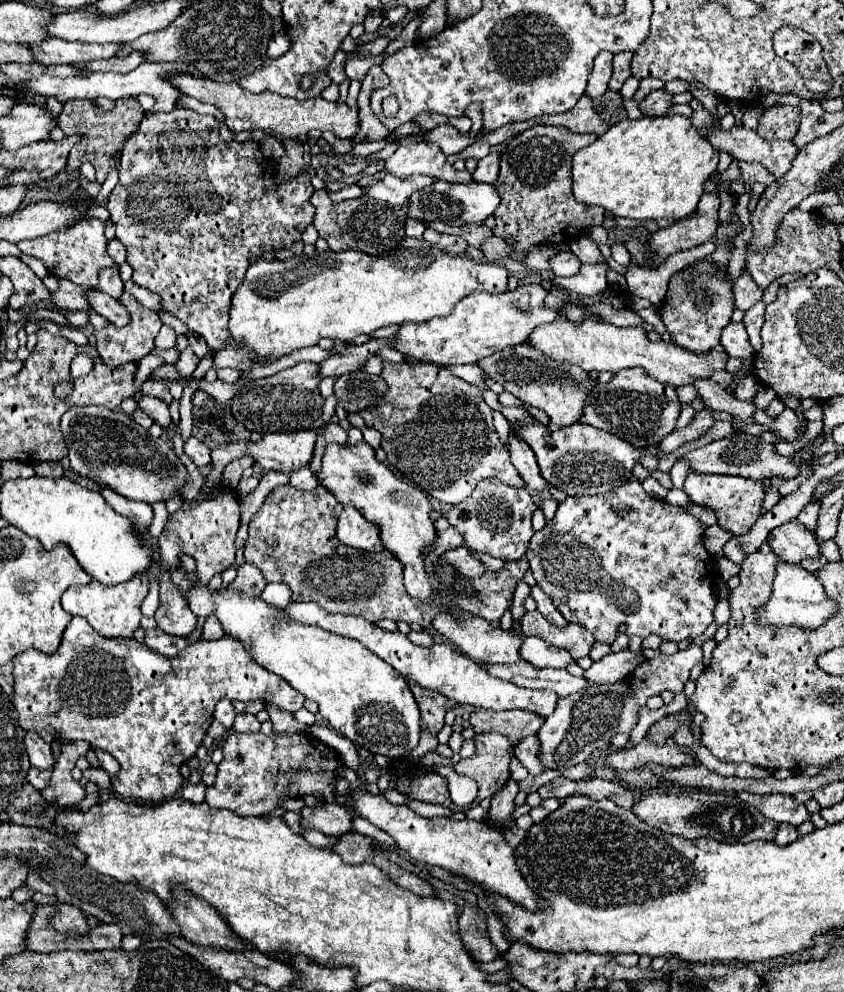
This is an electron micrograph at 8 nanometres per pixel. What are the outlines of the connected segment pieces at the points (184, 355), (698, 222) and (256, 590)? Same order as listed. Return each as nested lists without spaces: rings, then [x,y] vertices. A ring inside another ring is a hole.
[[[190,348],[181,352],[178,361],[174,364],[176,370],[183,376],[189,377],[195,371],[200,360]]]
[[[704,194],[698,202],[694,216],[678,220],[676,224],[654,232],[650,240],[650,246],[656,256],[654,264],[658,266],[674,252],[688,250],[712,240],[712,236],[718,230],[718,208],[720,208],[720,196]]]
[[[242,564],[236,568],[238,576],[236,580],[228,586],[228,590],[236,590],[236,592],[244,592],[244,594],[252,594],[252,596],[260,596],[260,592],[264,590],[266,582],[260,574],[260,570],[256,570],[250,564]]]

